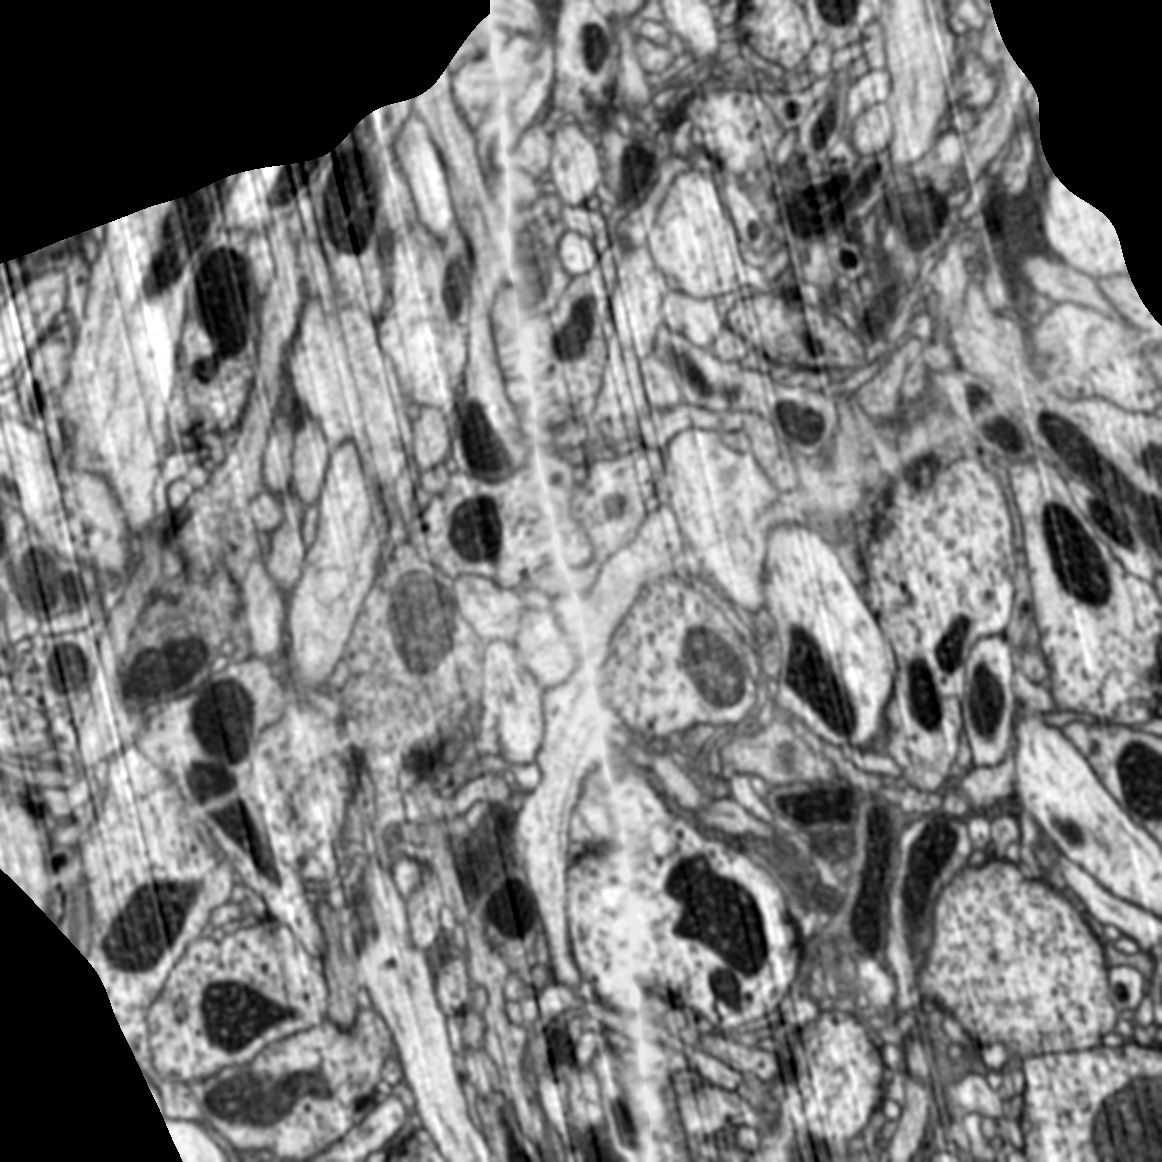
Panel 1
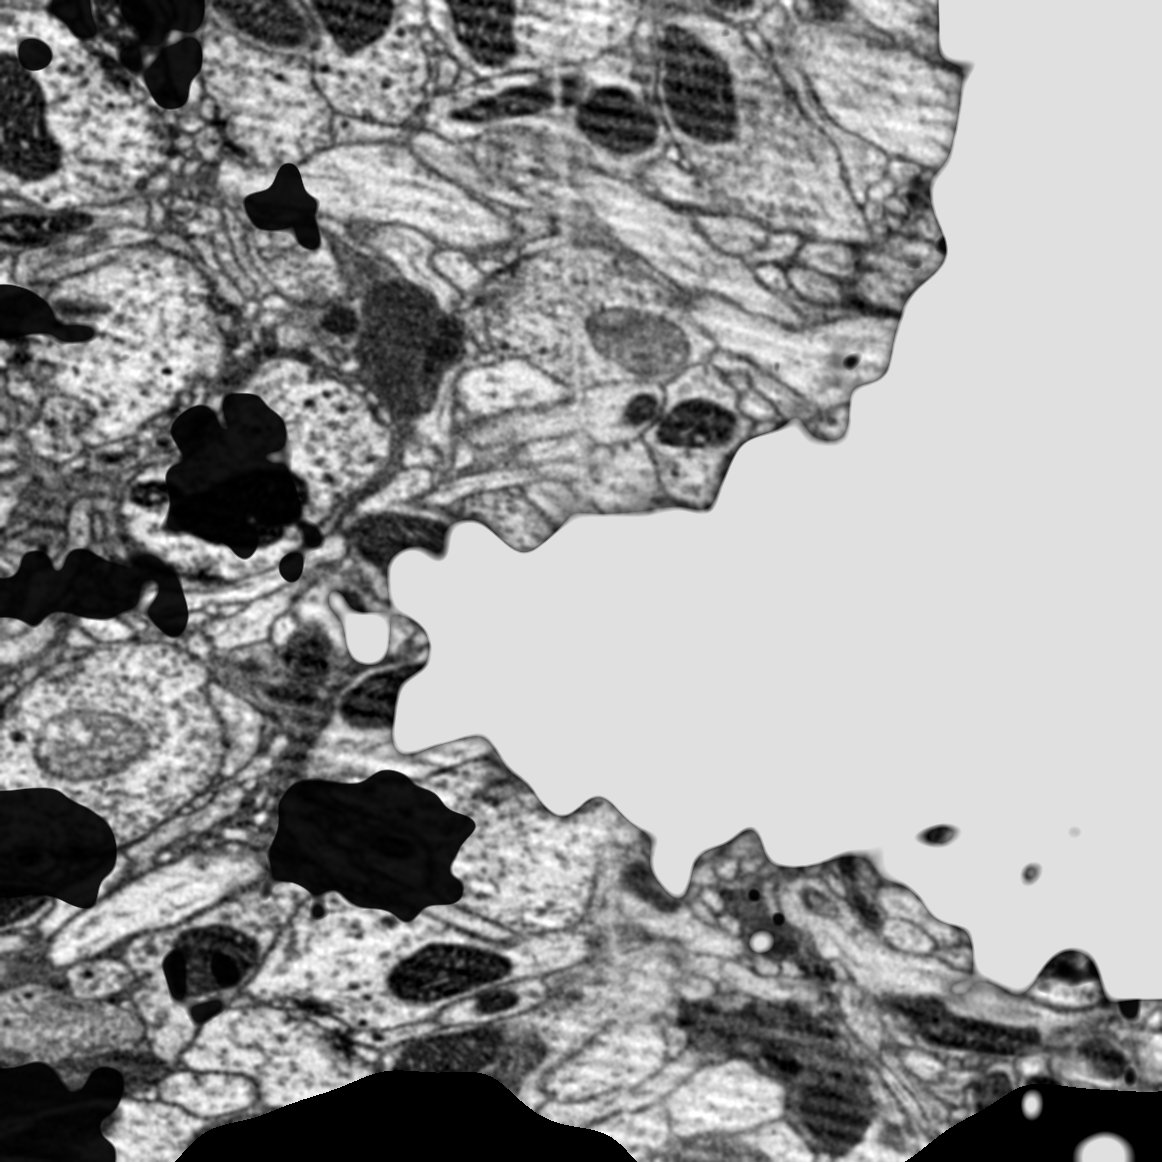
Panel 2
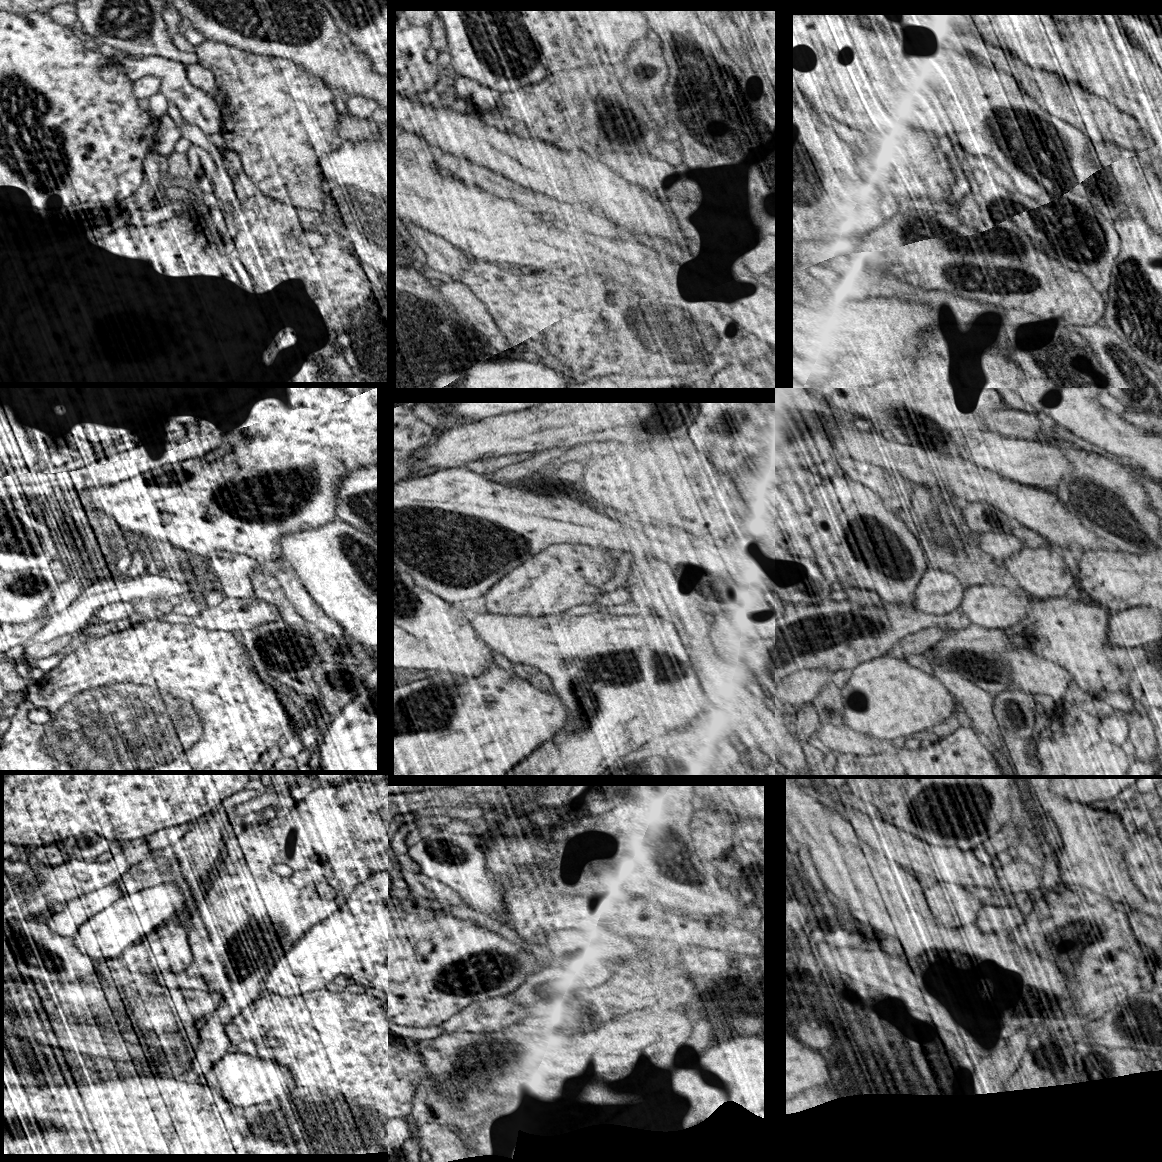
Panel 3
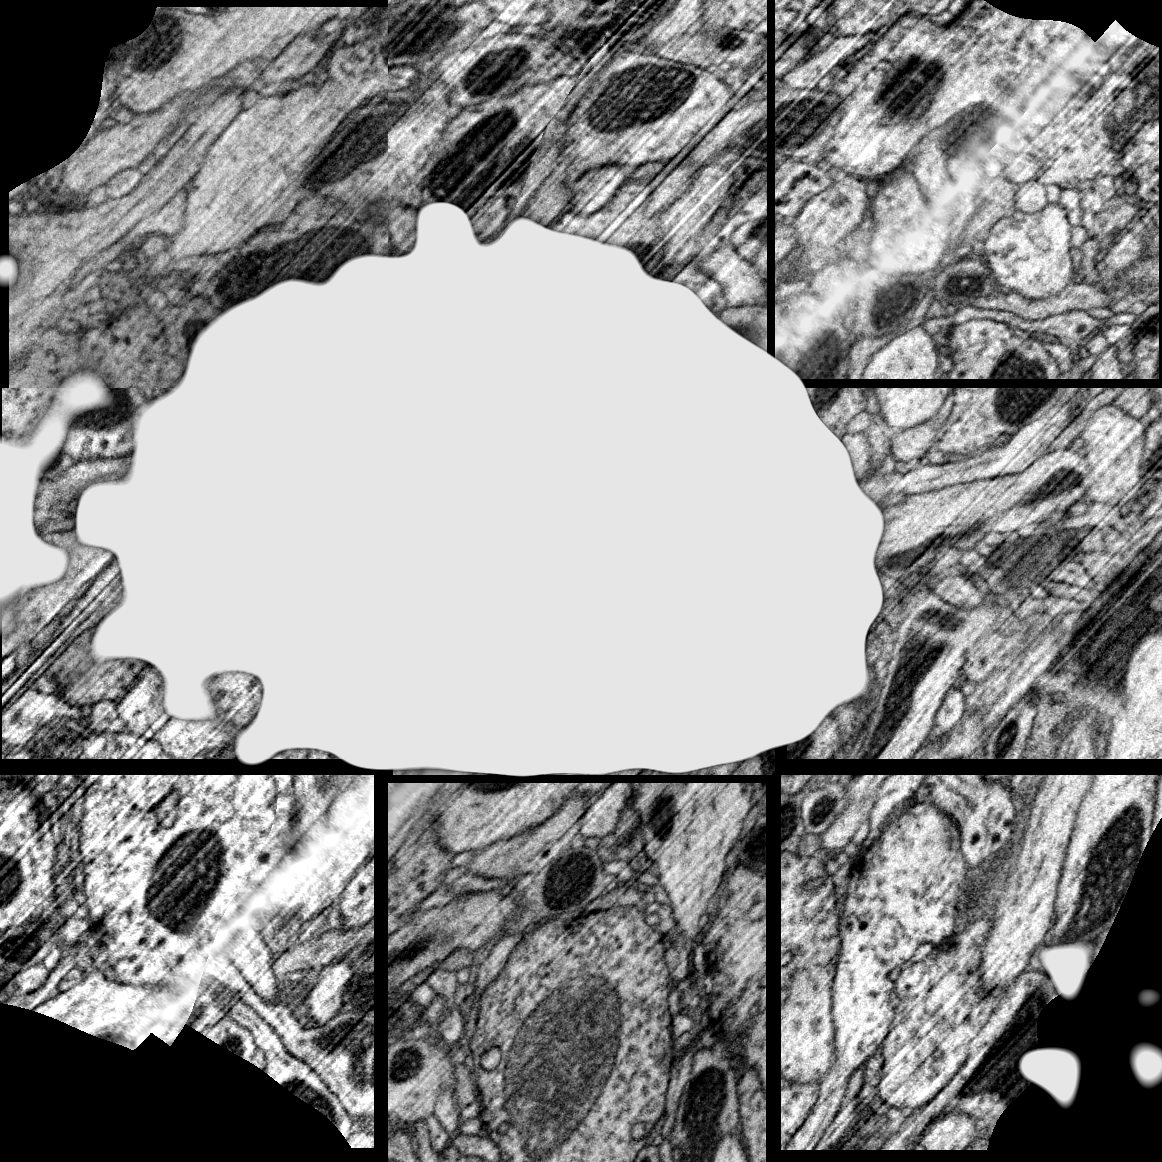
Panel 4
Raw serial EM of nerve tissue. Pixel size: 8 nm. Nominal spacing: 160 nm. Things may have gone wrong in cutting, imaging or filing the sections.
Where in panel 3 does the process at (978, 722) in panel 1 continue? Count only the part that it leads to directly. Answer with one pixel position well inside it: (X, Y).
(456, 860)

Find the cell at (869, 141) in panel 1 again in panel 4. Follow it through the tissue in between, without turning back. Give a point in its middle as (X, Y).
(1114, 441)

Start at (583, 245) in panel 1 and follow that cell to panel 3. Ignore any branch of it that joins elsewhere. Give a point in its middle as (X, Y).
(941, 593)

